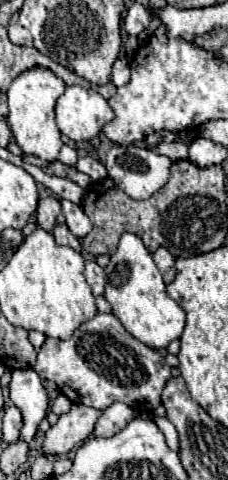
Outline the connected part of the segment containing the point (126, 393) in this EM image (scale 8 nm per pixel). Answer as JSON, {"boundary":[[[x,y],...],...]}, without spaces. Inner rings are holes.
{"boundary":[[[101,312],[83,322],[69,340],[47,338],[33,370],[39,378],[55,382],[73,404],[85,404],[95,410],[105,410],[113,402],[125,402],[133,410],[151,412],[161,404],[161,392],[171,378],[171,368],[157,350],[133,338],[119,318]]]}

